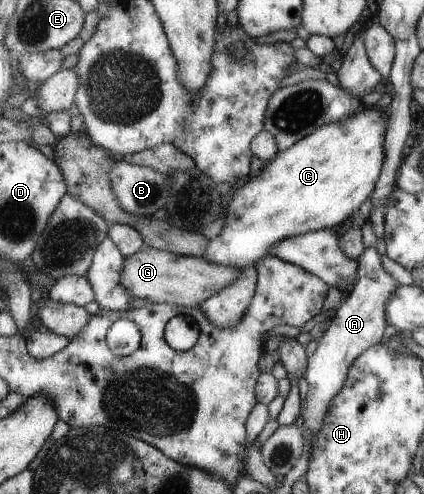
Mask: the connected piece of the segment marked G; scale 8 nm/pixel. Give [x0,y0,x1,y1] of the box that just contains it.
[120,246,241,307]

